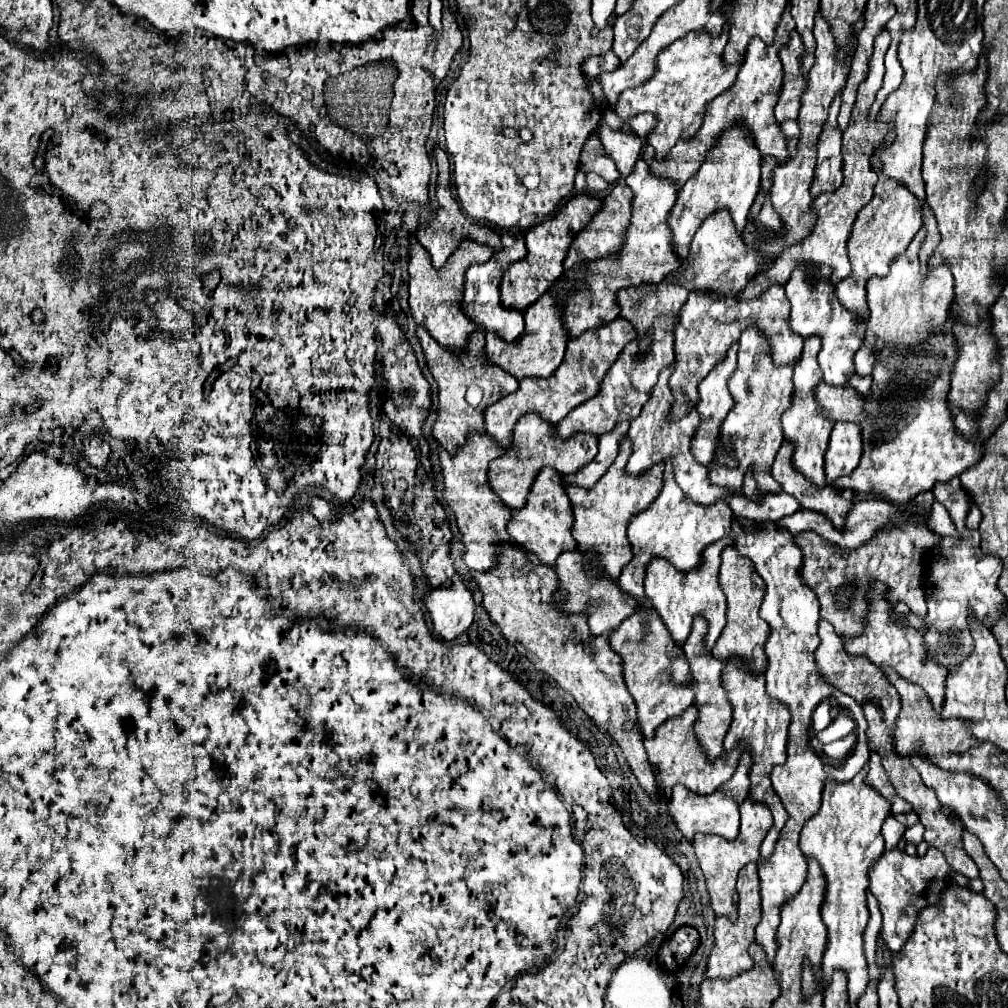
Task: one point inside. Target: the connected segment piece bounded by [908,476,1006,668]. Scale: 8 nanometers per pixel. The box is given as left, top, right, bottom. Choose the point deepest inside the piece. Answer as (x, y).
(962, 580)

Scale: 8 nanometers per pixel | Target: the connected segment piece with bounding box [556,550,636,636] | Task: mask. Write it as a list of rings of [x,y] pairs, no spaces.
[[[578,550],[564,552],[556,560],[556,566],[560,580],[560,592],[556,594],[556,600],[560,602],[560,608],[568,614],[578,614],[578,612],[588,614],[590,632],[594,632],[596,636],[608,634],[612,628],[616,628],[616,624],[622,624],[622,620],[626,620],[628,616],[632,616],[632,612],[636,612],[636,600],[620,592],[618,580],[588,580],[588,576],[584,576],[584,552]]]

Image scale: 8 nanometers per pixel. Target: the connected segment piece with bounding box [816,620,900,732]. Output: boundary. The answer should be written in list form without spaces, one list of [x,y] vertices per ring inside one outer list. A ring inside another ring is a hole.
[[[826,620],[818,622],[818,636],[822,638],[822,644],[816,650],[816,664],[820,668],[820,674],[826,678],[826,682],[832,684],[834,688],[842,690],[844,694],[852,696],[856,702],[862,702],[864,698],[878,698],[880,706],[884,710],[884,720],[886,720],[890,732],[894,732],[896,718],[900,712],[900,700],[898,700],[896,688],[892,684],[888,684],[888,678],[884,676],[884,672],[880,668],[876,668],[874,664],[868,664],[868,660],[864,660],[862,656],[848,656],[844,652],[842,638],[836,636],[834,628]]]

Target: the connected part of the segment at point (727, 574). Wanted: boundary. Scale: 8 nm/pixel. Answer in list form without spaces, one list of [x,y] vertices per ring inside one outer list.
[[[728,546],[722,552],[722,564],[720,564],[720,586],[728,598],[728,622],[716,640],[712,654],[720,660],[728,660],[732,656],[740,658],[748,668],[754,672],[760,672],[766,668],[766,656],[764,656],[764,644],[770,636],[768,622],[758,616],[760,604],[764,600],[764,580],[760,580],[760,574],[754,572],[752,560],[740,556],[736,552],[736,546]]]

